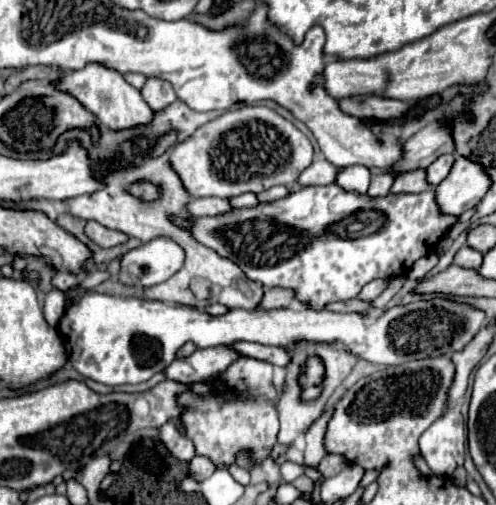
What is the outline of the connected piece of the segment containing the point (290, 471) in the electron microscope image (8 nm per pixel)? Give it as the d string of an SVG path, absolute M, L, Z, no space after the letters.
M283 462L283 464L281 464L281 476L283 476L285 482L295 480L299 474L303 474L303 466L295 466L295 468L293 468L291 462Z

